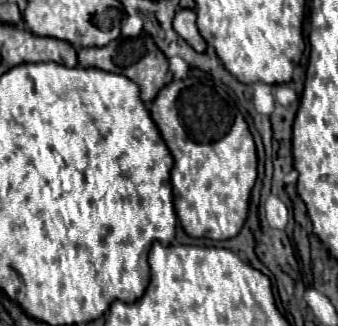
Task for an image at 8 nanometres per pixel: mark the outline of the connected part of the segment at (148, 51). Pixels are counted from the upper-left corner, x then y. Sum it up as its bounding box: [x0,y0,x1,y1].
[77,32,171,106]

